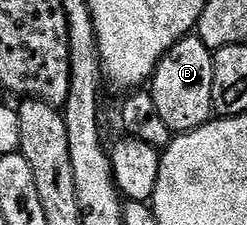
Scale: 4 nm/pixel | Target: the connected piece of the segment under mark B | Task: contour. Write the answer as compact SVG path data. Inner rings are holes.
M186 36L173 45L161 57L157 71L151 79L151 93L155 100L155 108L159 108L159 116L163 116L167 128L177 134L186 134L189 130L207 124L214 117L211 84L213 83L214 51L203 44L196 36Z

